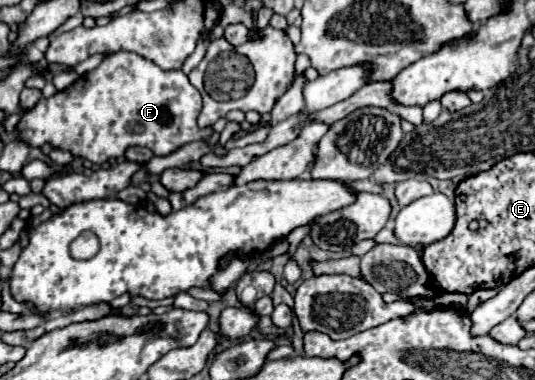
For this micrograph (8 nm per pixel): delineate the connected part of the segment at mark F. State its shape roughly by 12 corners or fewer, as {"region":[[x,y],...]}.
{"region":[[116,53],[16,141],[98,165],[212,135],[182,71]]}

